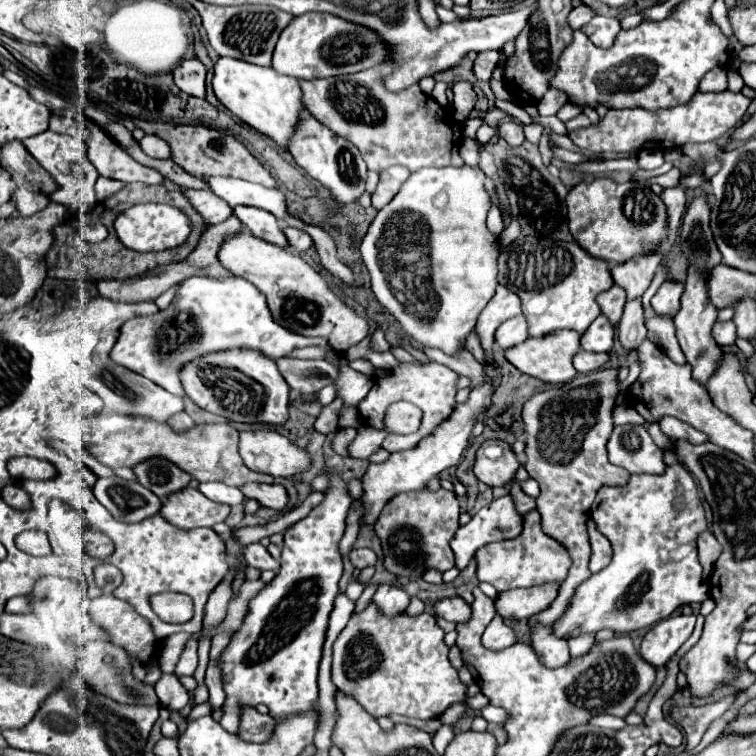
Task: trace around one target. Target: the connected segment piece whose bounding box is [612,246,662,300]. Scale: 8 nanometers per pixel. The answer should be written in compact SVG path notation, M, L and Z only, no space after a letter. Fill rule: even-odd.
M662 246L660 250L656 250L656 254L646 254L612 266L612 278L618 286L622 286L628 292L628 300L634 300L646 292L660 262L662 262Z

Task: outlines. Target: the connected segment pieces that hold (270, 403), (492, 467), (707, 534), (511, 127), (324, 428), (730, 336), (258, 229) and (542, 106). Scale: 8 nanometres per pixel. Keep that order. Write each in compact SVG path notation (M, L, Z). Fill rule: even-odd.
M226 350L196 358L180 370L180 380L190 400L212 414L246 424L284 424L288 420L288 384L274 360L254 350Z
M498 442L504 452L500 458L490 460L484 454L484 446L476 454L476 464L474 464L474 474L478 476L480 482L488 486L506 486L508 482L514 480L516 470L520 468L520 462L516 460L516 454L512 452L512 446L506 442Z
M710 530L700 532L696 544L698 544L698 560L700 560L702 568L704 568L702 574L704 574L704 578L708 578L712 568L714 568L714 562L718 560L718 556L722 552L722 546L718 544L718 540L714 538L714 534Z
M510 120L510 122L500 124L498 134L500 134L500 138L504 138L510 146L520 146L520 144L524 142L522 126L520 126L520 124L516 124L516 122L512 122L512 120Z
M336 398L330 406L324 406L322 412L320 412L320 416L318 416L316 422L314 422L314 430L320 432L320 434L336 432L336 430L338 430L338 426L336 426L336 422L338 422L338 410L342 408L342 404L344 404L344 402Z
M716 322L712 328L712 336L718 346L730 346L736 340L736 326L734 322Z
M236 206L234 214L240 218L240 222L244 224L244 228L250 234L254 234L266 242L272 242L276 246L282 246L282 248L290 246L288 240L284 238L280 222L272 214L268 214L266 210L252 208L252 206Z
M550 88L546 94L536 102L536 107L541 116L555 115L567 101L568 97L564 92Z

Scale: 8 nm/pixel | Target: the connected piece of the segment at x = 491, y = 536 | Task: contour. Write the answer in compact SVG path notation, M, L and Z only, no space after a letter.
M510 494L492 500L484 508L486 514L484 512L474 514L466 526L458 528L458 532L450 542L456 556L456 566L460 570L468 566L468 562L474 558L480 546L496 540L516 538L522 530L522 516L518 514L514 498Z

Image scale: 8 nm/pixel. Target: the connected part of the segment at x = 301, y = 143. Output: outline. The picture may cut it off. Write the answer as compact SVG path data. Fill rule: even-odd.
M308 110L300 112L300 122L296 122L296 130L288 142L288 152L294 156L296 164L306 170L310 178L316 178L320 184L332 190L332 194L338 198L338 202L348 204L362 196L366 190L366 164L362 160L362 154L352 142L346 138L340 138L328 126L318 122Z

